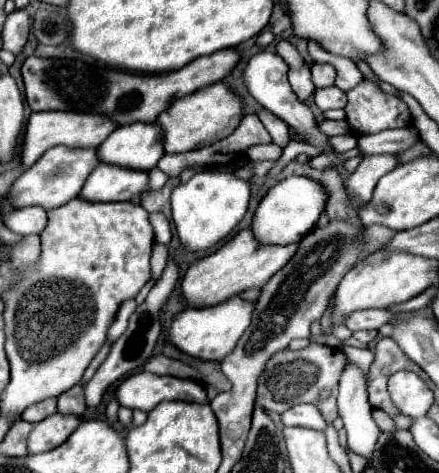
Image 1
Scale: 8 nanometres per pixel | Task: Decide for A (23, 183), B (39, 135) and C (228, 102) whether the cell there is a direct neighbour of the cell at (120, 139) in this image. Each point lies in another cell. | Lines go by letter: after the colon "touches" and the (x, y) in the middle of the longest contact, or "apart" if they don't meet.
A: touches (96, 155)
B: touches (107, 136)
C: touches (162, 136)

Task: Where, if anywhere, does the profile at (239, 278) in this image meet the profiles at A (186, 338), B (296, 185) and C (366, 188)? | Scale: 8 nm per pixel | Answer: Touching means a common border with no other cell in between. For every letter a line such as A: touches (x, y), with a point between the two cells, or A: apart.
A: touches (213, 305)
B: touches (267, 243)
C: apart

